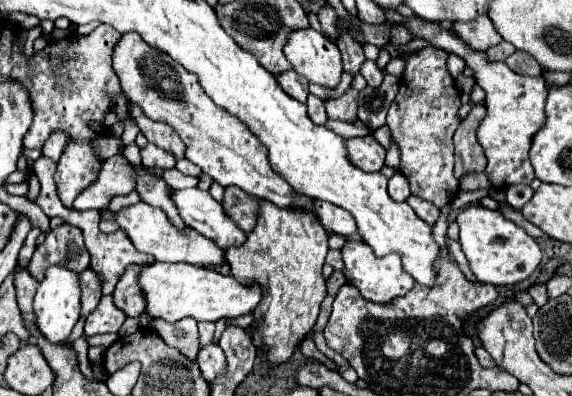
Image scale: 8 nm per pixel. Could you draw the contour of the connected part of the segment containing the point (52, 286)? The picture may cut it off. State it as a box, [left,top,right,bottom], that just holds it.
[34,266,80,344]

